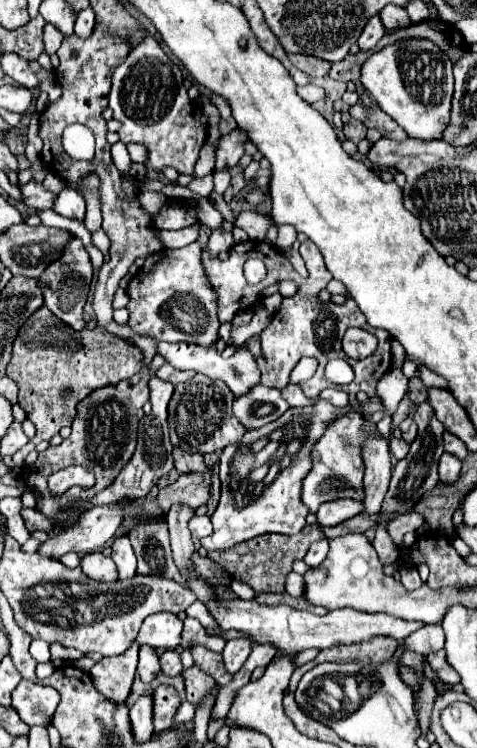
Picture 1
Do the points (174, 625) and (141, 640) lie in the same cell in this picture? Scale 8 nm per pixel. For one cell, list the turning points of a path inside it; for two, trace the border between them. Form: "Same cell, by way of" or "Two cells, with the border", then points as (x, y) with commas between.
Same cell, by way of (158, 635)

